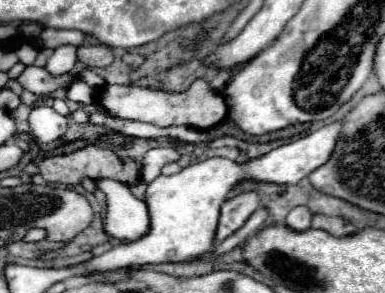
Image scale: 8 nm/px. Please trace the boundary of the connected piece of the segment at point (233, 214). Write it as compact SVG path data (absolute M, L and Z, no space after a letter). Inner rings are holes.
M242 191L232 199L226 199L220 213L220 223L216 231L216 243L238 231L246 219L260 207L260 195L256 191Z

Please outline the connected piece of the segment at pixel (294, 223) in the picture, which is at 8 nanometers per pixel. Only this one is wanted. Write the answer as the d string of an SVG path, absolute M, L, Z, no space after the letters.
M298 205L288 213L284 225L294 231L306 231L310 227L310 221L312 221L312 211L304 205Z

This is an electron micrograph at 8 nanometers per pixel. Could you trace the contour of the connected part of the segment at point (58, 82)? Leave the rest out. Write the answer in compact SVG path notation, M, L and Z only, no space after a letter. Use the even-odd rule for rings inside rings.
M30 65L26 67L26 71L18 77L20 85L32 93L36 93L38 97L44 97L44 95L50 95L54 93L56 89L68 89L72 83L80 81L80 75L74 75L74 73L64 73L60 77L52 77L44 67L36 67L36 65Z

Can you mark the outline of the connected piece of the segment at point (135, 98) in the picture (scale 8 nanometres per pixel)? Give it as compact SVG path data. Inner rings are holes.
M196 79L186 91L172 93L138 85L106 85L100 93L100 105L104 111L118 115L122 119L134 119L144 123L154 123L158 127L188 125L194 129L210 129L228 115L228 105L222 93L216 93L208 81Z

